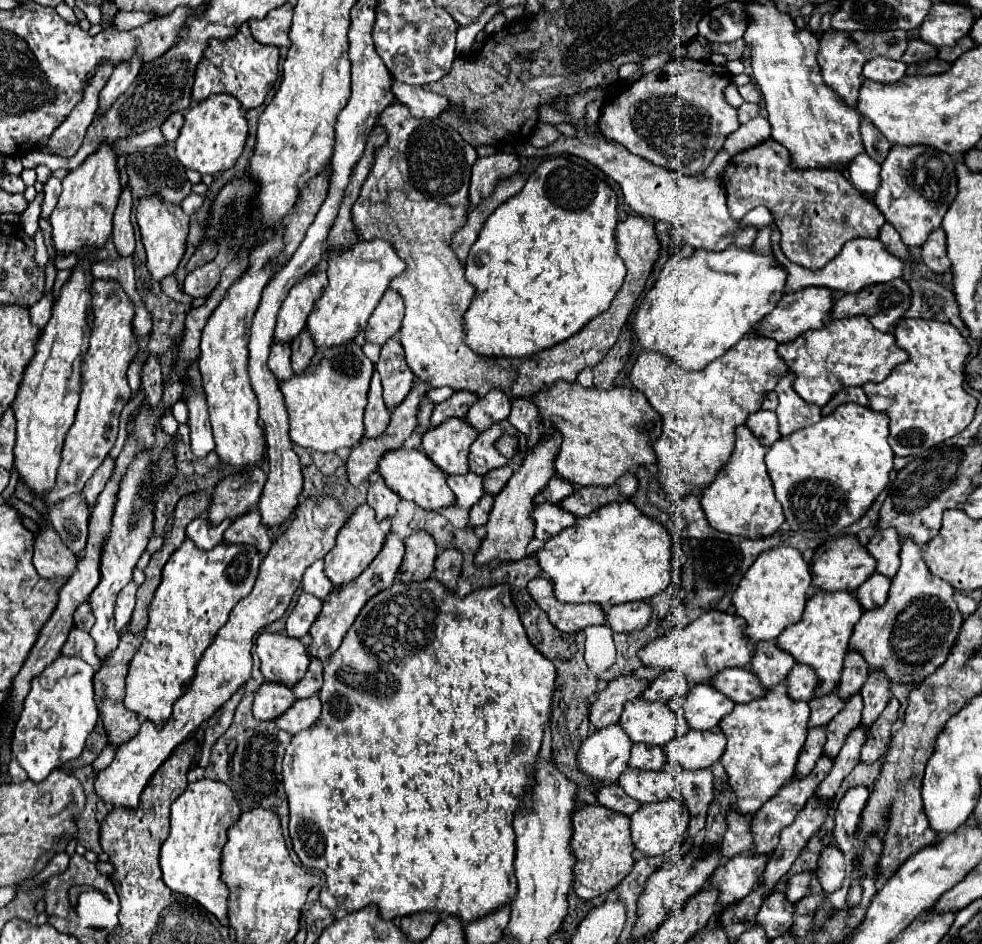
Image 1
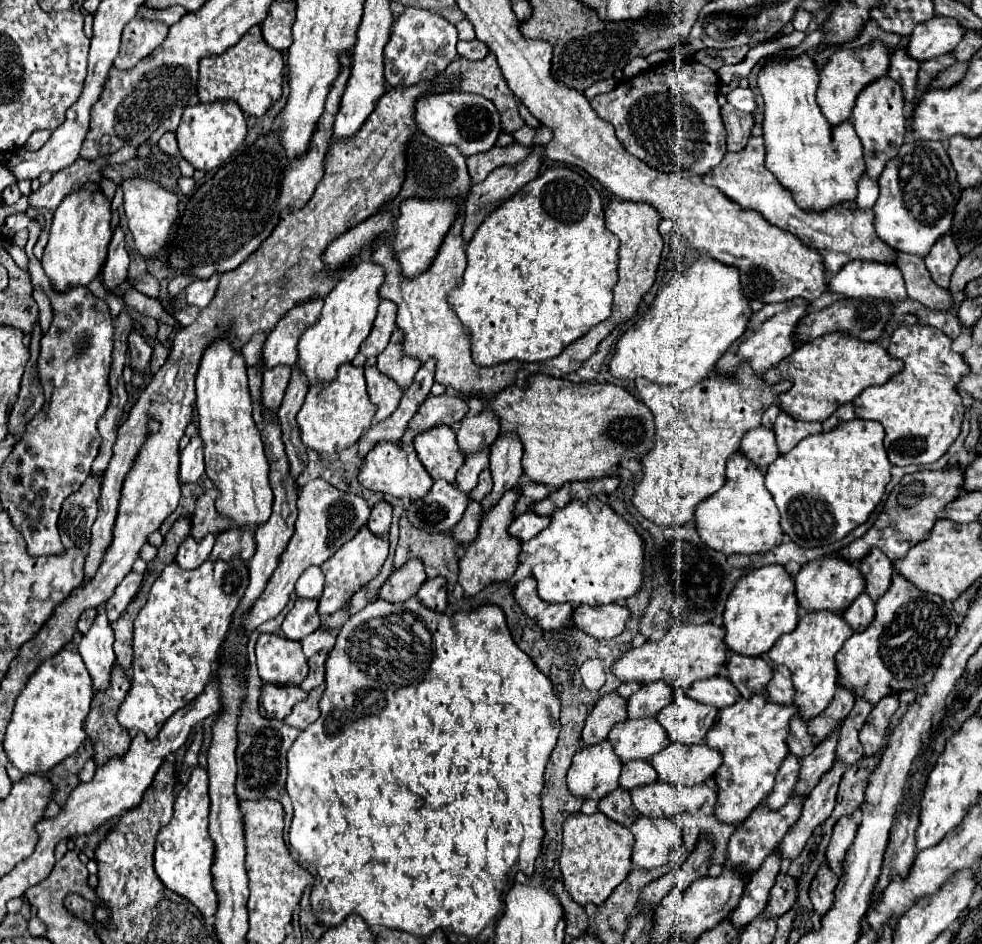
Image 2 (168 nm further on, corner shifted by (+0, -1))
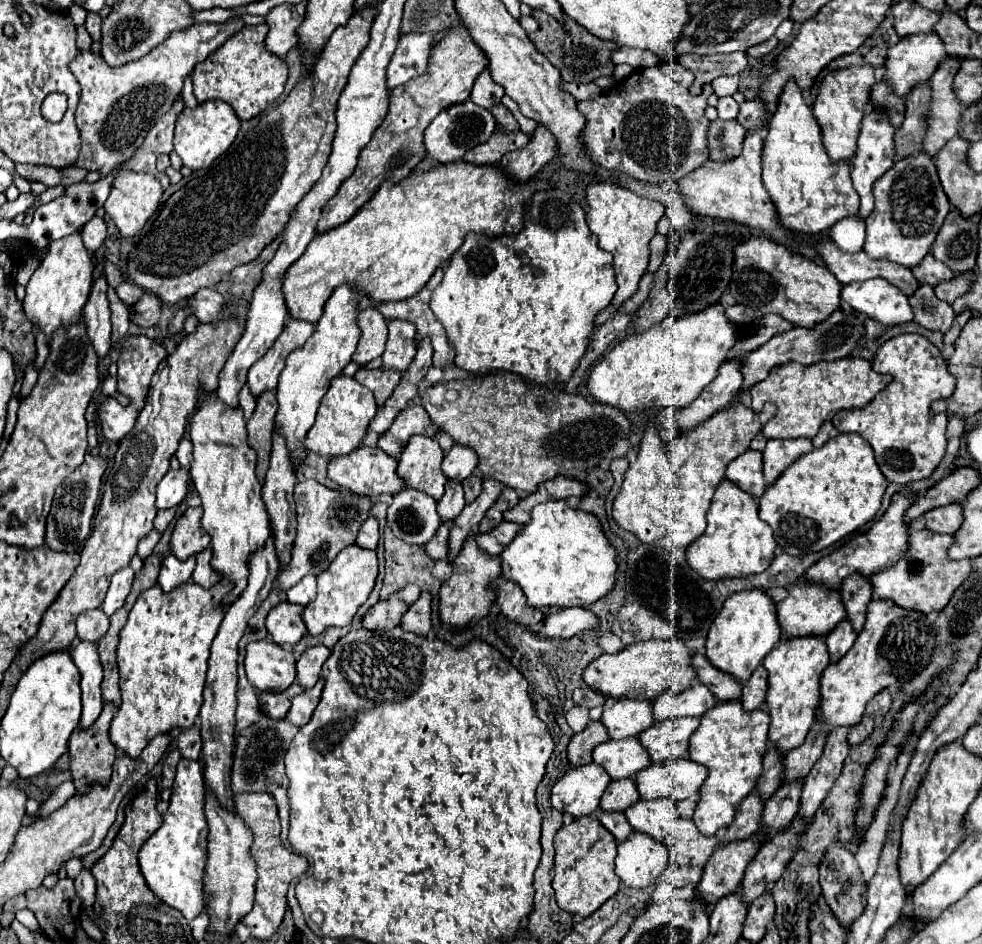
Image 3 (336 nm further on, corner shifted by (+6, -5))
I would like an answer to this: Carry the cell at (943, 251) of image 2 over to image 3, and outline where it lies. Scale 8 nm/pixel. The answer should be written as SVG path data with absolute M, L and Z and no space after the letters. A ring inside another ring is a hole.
M928 253L920 265L916 265L916 269L912 269L914 277L920 281L920 283L928 283L928 285L936 285L940 281L948 281L952 277L956 277L956 273L952 273L942 261L936 261L932 257L932 253Z

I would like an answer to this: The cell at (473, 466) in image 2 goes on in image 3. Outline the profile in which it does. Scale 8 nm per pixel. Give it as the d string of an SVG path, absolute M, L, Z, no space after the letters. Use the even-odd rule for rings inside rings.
M448 481L446 483L446 493L444 497L438 501L438 513L444 521L456 519L460 515L460 511L464 509L466 501L464 501L464 489L460 481Z

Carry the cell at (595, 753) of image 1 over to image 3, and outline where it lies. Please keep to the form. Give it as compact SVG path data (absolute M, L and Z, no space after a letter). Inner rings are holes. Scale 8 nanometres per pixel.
M596 763L570 767L570 771L552 787L552 807L572 817L590 815L600 807L600 797L610 785L608 773Z

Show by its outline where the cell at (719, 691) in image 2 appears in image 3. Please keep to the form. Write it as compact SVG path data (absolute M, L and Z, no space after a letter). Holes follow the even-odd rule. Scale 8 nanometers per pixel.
M692 685L678 695L664 693L654 701L654 717L658 721L678 719L678 717L702 717L708 709L716 705L716 697L704 689L704 685Z

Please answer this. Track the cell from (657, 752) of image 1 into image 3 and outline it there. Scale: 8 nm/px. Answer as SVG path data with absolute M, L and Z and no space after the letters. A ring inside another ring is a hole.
M628 777L624 781L612 781L608 785L608 789L602 795L600 807L604 811L626 811L638 799L640 799L640 795L636 789L636 781L632 777Z

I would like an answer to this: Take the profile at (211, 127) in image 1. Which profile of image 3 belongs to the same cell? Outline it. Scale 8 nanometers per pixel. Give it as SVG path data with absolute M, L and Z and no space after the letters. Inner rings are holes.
M206 101L194 109L184 109L176 121L174 131L174 151L180 155L182 163L190 169L208 168L232 145L240 131L240 119L234 109L224 101Z

